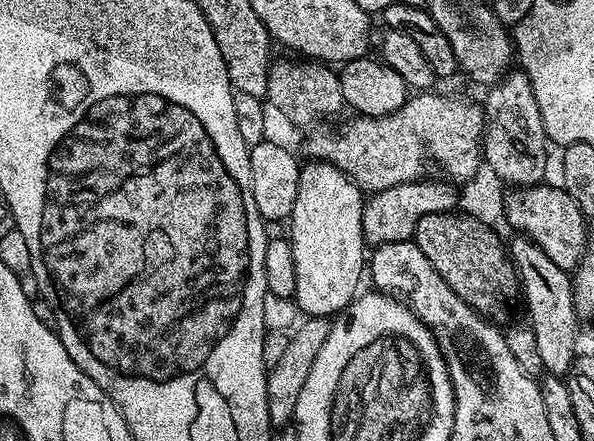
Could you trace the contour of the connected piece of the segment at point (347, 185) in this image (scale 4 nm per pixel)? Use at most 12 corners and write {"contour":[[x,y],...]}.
{"contour":[[301,166],[290,216],[296,306],[335,317],[366,275],[366,199]]}

